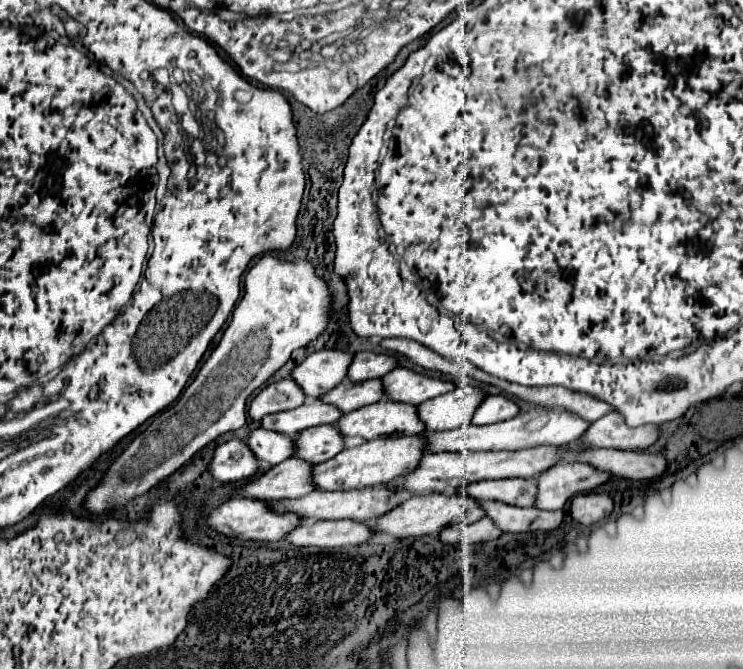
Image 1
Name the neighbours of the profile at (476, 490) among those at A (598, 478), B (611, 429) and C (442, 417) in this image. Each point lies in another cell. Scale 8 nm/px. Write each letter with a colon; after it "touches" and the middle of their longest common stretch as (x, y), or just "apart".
A: touches (535, 492)
B: apart
C: apart

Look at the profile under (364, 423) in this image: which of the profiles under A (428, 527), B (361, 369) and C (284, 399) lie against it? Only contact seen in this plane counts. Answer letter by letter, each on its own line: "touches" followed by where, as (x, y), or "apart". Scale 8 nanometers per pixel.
A: apart
B: apart
C: apart

